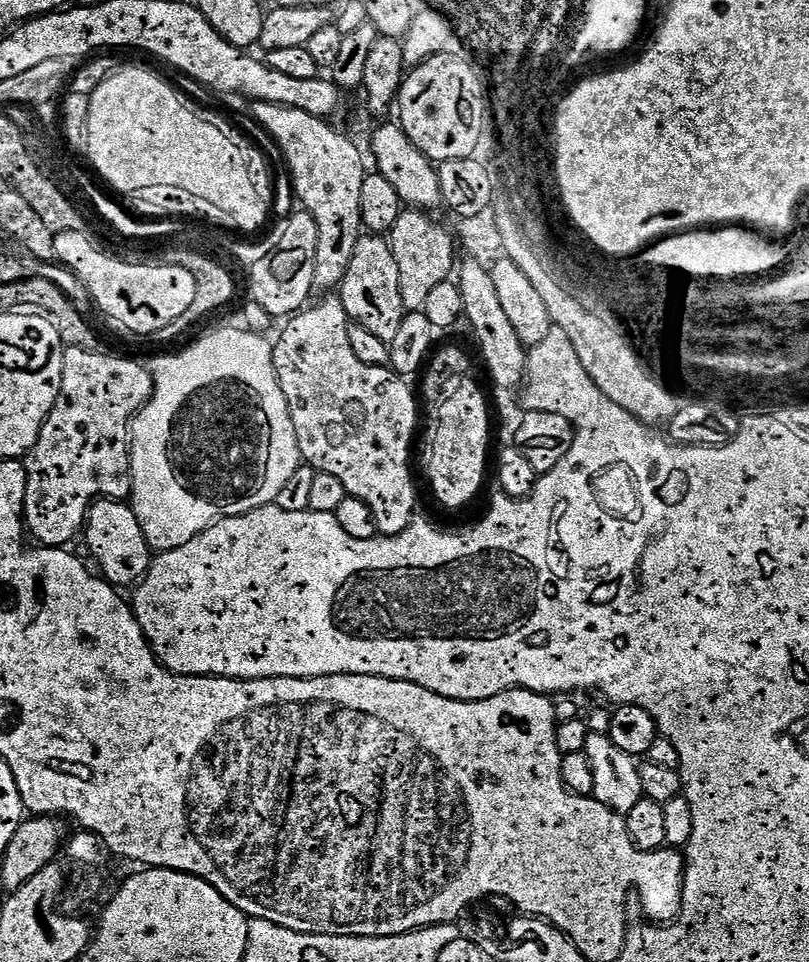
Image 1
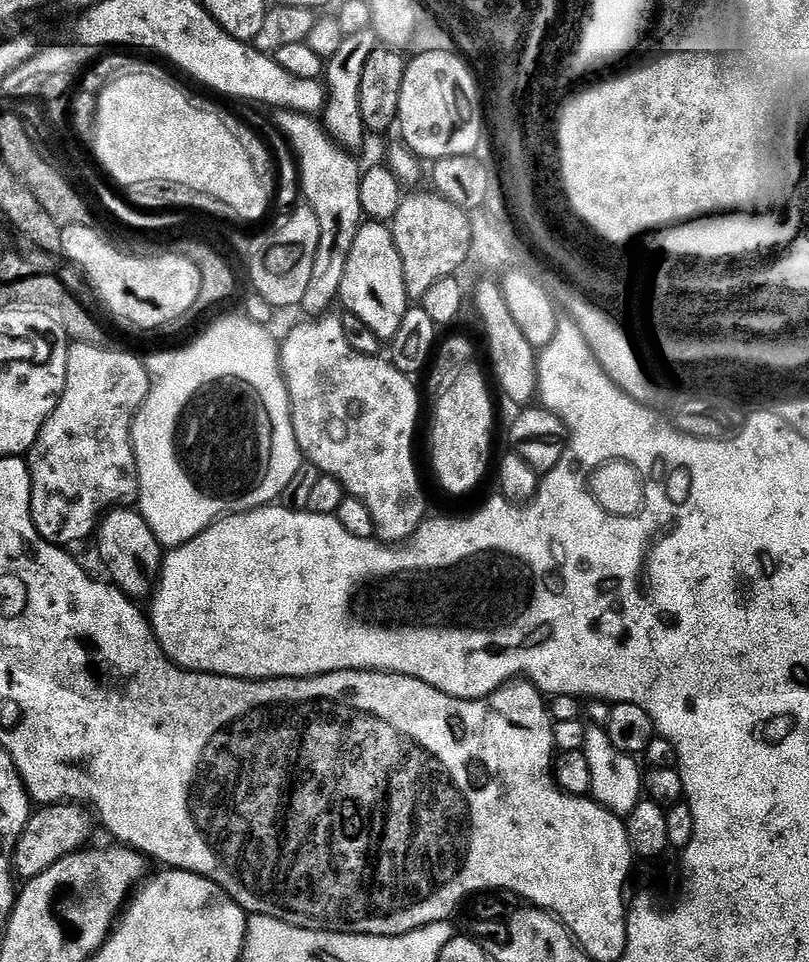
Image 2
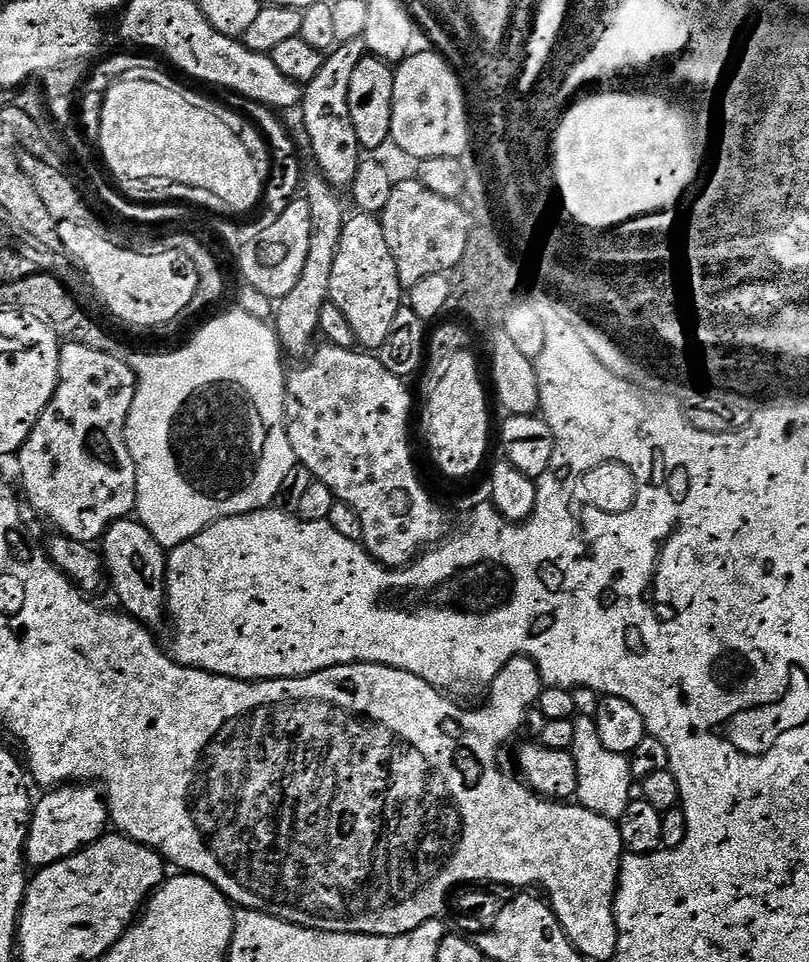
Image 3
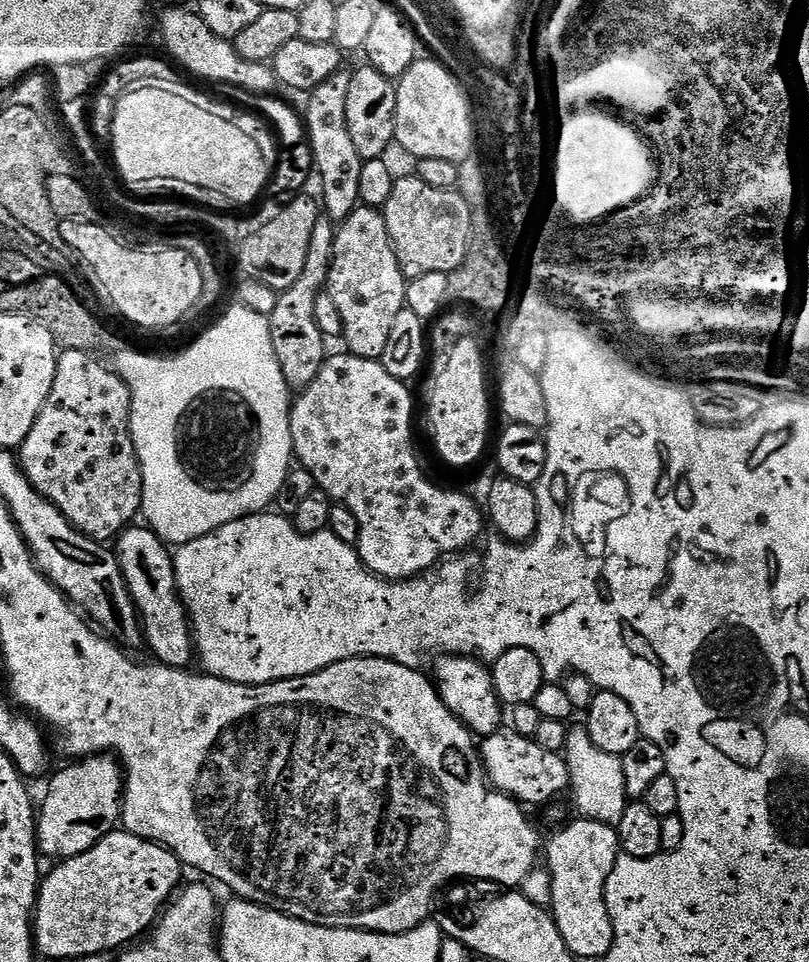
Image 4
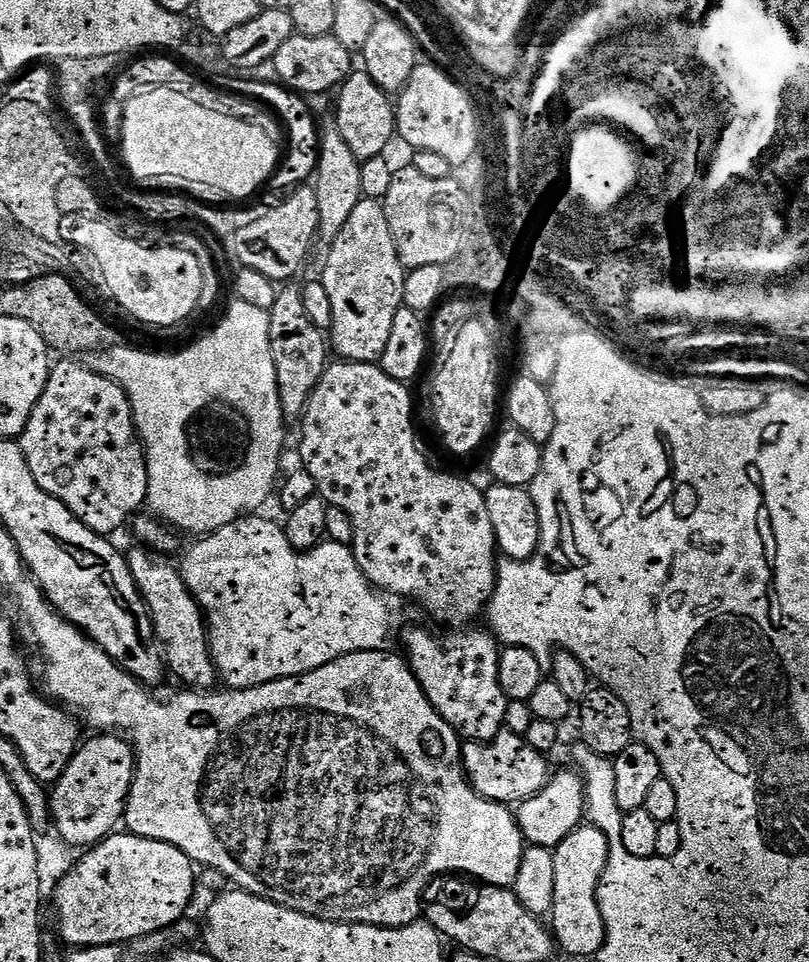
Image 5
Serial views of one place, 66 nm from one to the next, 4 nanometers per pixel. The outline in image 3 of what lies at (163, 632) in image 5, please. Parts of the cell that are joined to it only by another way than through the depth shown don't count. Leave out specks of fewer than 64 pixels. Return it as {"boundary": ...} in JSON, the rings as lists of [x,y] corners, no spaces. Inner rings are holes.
{"boundary":[[[139,519],[119,520],[112,524],[104,535],[102,559],[110,584],[112,580],[116,596],[120,599],[119,607],[149,630],[157,630],[156,628],[162,627],[163,624],[165,627],[168,616],[168,558],[165,548],[156,541],[154,534],[150,534],[150,530],[146,530],[146,526]]]}

